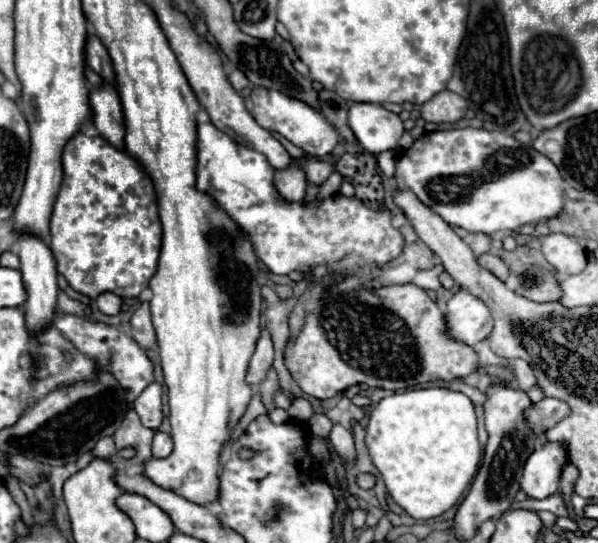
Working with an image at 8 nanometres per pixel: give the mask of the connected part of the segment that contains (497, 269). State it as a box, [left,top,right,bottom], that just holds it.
[478,254,510,282]

